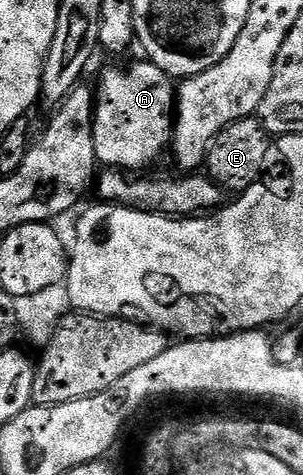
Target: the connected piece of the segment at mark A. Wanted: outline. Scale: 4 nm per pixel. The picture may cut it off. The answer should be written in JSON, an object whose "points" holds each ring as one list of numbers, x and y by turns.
{"points":[[141,58,141,61,138,64,129,64,126,68,109,68,105,73,101,76,101,81,98,84,95,84,95,107,93,110,93,141,95,142,95,154,97,155,98,165,104,166,105,168,119,168,122,170,128,170,134,174,140,173,142,170,149,170,145,168,149,168,153,163,156,162,157,159,160,158,161,155,166,155,167,149,170,147,172,138,173,138,173,121,175,119,175,80,174,77,168,76,166,72,163,70,159,70,159,66,155,66,154,64,149,63,148,59]]}

